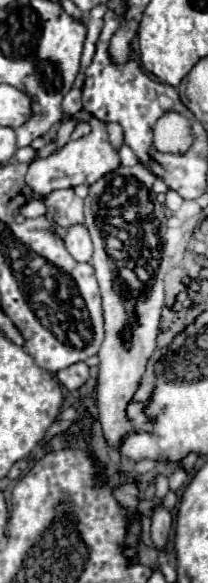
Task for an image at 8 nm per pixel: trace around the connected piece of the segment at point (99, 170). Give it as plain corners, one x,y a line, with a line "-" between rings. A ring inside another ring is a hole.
92,117
90,127
92,127
92,133
88,133
76,141
68,141
66,145
58,147
48,157
36,157
30,161
28,173
26,173
26,183
28,183
28,187
32,187
36,199
44,199
54,189
90,185
90,183
98,181
102,175
106,175
106,171
114,171
114,167
120,167
120,157
110,147
110,141
108,141
106,125

